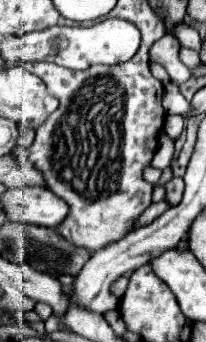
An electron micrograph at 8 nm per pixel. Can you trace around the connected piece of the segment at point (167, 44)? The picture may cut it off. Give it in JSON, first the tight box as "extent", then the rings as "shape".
{"extent":[150,34,190,84],"shape":[[[164,34],[160,40],[156,40],[150,48],[150,60],[164,66],[164,70],[170,74],[172,82],[182,84],[190,78],[190,70],[178,60],[180,42],[172,34]]]}

